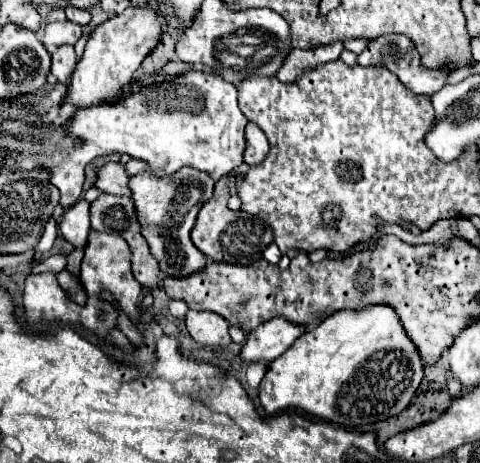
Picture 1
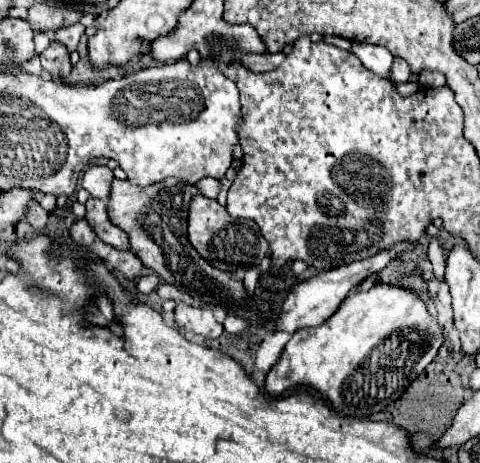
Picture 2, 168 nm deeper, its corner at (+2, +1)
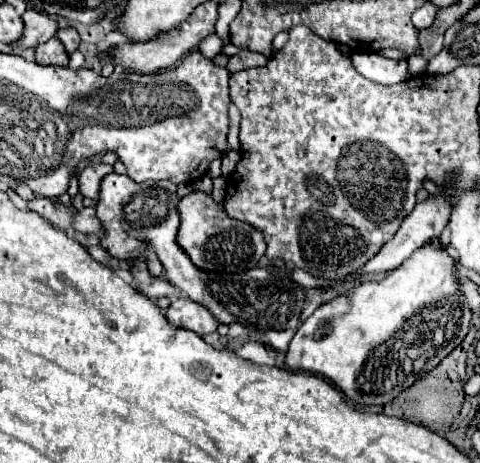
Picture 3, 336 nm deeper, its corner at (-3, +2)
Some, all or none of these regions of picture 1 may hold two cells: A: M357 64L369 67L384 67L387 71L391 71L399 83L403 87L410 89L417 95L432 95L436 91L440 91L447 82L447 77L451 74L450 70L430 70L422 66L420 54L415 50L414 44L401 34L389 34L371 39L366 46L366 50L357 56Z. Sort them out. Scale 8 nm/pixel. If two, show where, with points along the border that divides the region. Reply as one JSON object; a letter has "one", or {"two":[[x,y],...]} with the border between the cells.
{"A":"one"}

